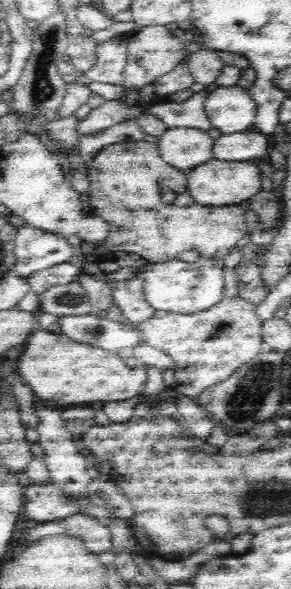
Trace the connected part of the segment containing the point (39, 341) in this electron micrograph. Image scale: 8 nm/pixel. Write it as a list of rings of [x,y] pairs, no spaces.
[[[47,329],[36,330],[28,339],[28,346],[19,359],[18,375],[36,393],[38,400],[56,405],[91,405],[94,401],[124,401],[141,396],[148,381],[144,365],[123,360],[117,352],[80,343]]]

